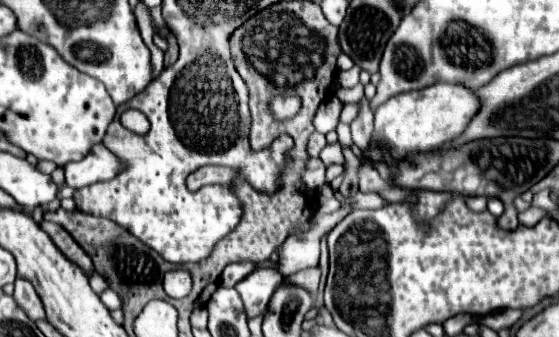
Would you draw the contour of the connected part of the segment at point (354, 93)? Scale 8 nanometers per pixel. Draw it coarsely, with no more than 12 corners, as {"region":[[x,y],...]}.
{"region":[[362,84],[354,88],[338,88],[336,96],[348,104],[364,96]]}

